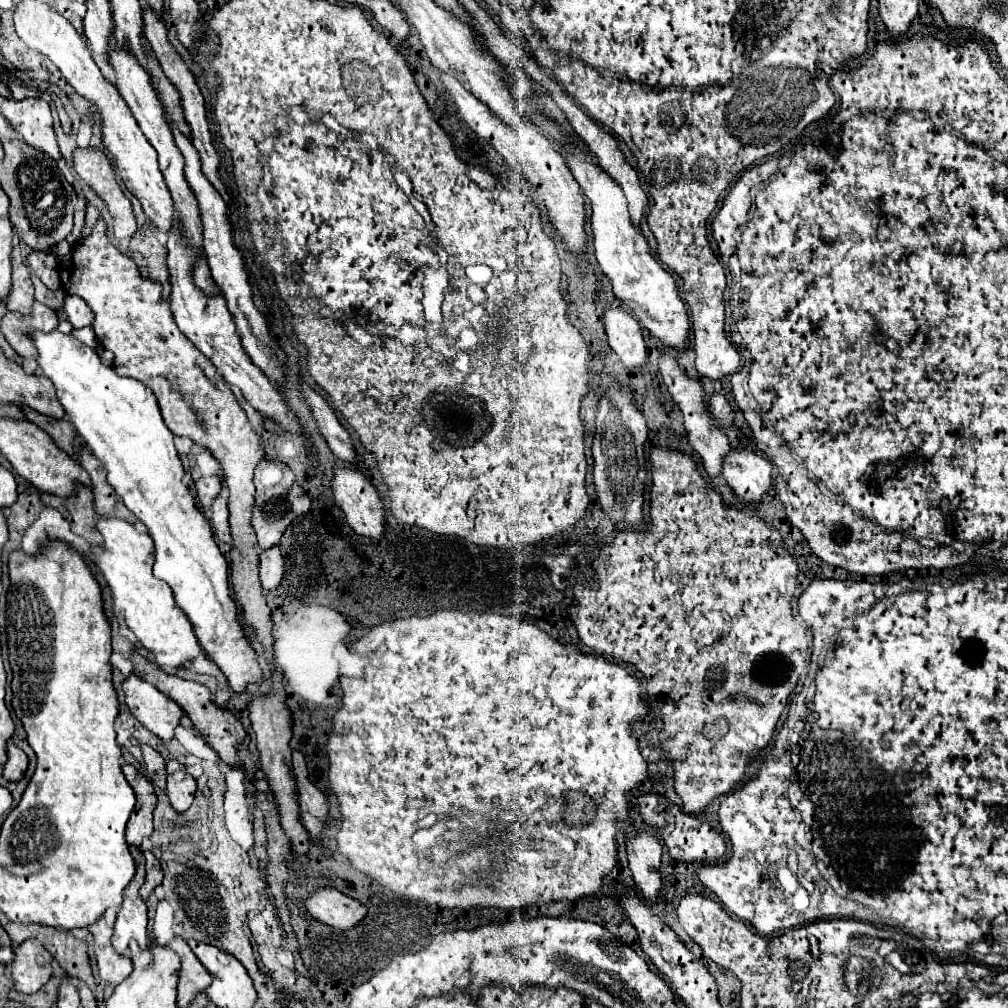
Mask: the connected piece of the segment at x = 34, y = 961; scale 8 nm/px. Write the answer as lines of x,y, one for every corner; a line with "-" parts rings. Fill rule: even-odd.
26,940
14,948
14,962
8,966
14,990
22,994
38,992
52,976
46,950
38,940

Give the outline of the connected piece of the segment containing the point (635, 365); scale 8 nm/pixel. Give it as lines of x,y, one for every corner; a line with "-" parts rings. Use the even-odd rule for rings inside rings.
622,308
604,314
604,328
610,348
628,370
640,370
646,362
646,346
638,322

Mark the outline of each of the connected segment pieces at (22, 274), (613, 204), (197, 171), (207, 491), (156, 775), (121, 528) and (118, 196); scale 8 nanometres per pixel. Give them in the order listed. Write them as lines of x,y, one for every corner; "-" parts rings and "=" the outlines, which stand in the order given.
12,262
12,288
8,298
4,300
4,306
12,312
28,314
32,302
34,302
34,286
30,280
30,272
24,264
=
580,154
568,158
568,166
590,200
596,260
602,272
610,278
616,298
664,348
686,352
690,322
684,302
678,296
674,278
656,262
656,258
652,258
646,238
632,226
622,188
598,164
586,160
=
170,126
172,136
176,146
180,148
182,156
184,156
184,178
198,202
198,210
200,210
200,218
202,218
202,238
204,238
204,252
206,252
206,260
210,266
210,274
214,278
214,282
218,284
218,288
224,292
226,302
228,302
228,310
234,316
236,328
242,336
242,346
246,350
246,354
252,358
252,362
272,380
280,382
284,376
284,352
278,348
278,344
270,338
268,334
268,324
266,318
260,314
260,310
254,306
252,300
252,286
248,284
248,274
244,272
244,262
240,252
234,248
232,238
230,238
230,224
226,218
226,202
222,200
222,196
216,192
216,188
208,182
208,178
202,172
200,166
200,156
196,154
196,148
192,146
192,140
188,136
184,136
178,126
=
206,476
196,482
196,498
202,508
210,508
212,500
220,494
222,480
218,476
=
142,744
140,746
140,752
144,756
144,766
146,766
146,778
164,790
166,786
166,760
152,748
152,746
146,746
=
100,516
98,530
104,536
102,546
90,546
90,560
98,568
100,576
106,580
112,596
114,616
122,616
126,626
136,636
138,646
142,646
156,664
180,668
186,660
192,660
200,652
194,628
188,616
180,610
174,600
170,586
152,574
154,566
154,544
148,534
136,532
136,528
118,516
=
92,148
74,150
74,170
78,178
88,184
106,204
110,216
114,218
116,240
132,238
136,232
136,220
132,214
130,200
122,194
120,184
114,178
112,164
104,152

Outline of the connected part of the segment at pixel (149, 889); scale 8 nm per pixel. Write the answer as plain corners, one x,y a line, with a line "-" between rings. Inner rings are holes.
144,852
144,858
146,858
146,880
140,888
140,896
146,900
154,892
154,888
162,884
162,870
160,870
160,862
152,852

